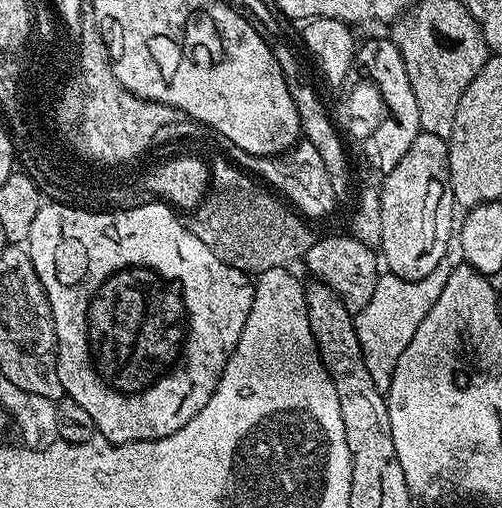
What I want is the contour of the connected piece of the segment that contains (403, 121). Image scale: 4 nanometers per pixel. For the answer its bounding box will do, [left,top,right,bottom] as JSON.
[357,37,422,172]

